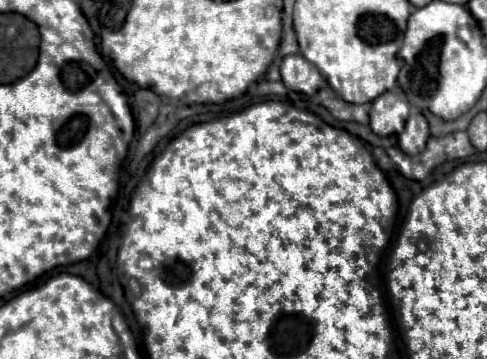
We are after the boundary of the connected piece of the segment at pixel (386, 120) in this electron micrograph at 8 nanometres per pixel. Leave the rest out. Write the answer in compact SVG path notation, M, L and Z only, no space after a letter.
M387 91L381 97L377 97L371 105L371 111L369 111L371 131L381 137L401 133L409 113L411 113L409 103L397 93Z

